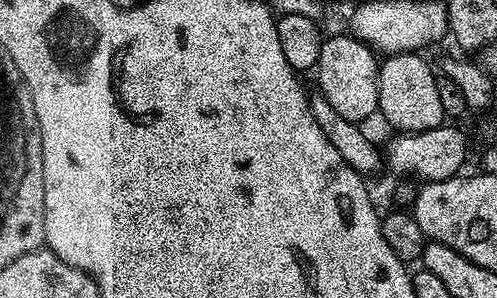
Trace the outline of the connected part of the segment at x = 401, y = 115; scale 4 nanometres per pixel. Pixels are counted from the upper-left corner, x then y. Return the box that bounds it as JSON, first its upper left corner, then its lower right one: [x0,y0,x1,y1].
[379,52,445,134]

